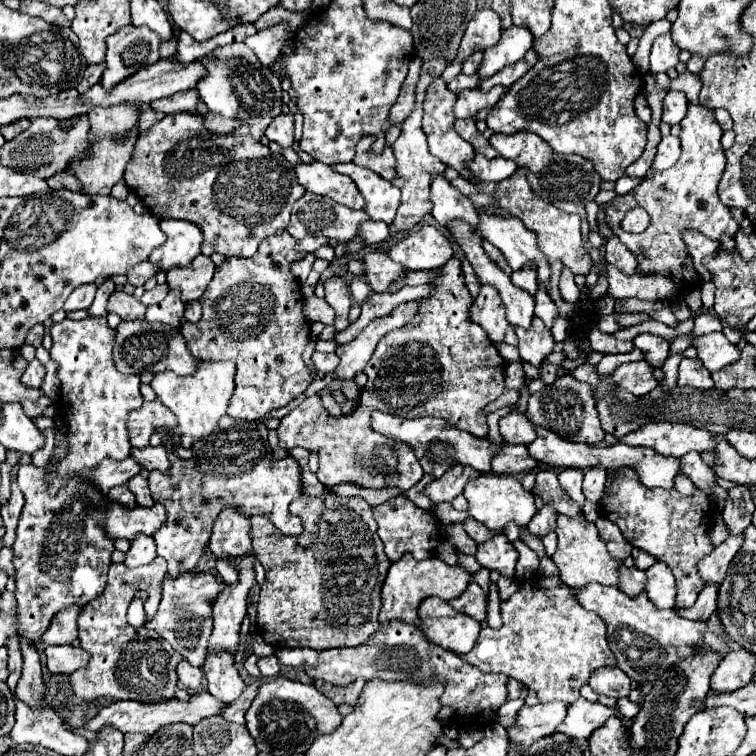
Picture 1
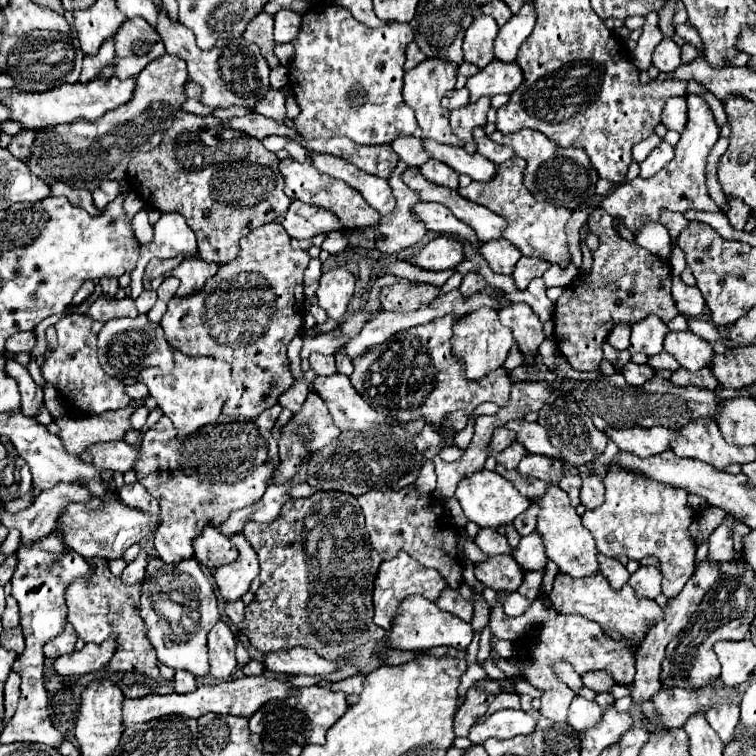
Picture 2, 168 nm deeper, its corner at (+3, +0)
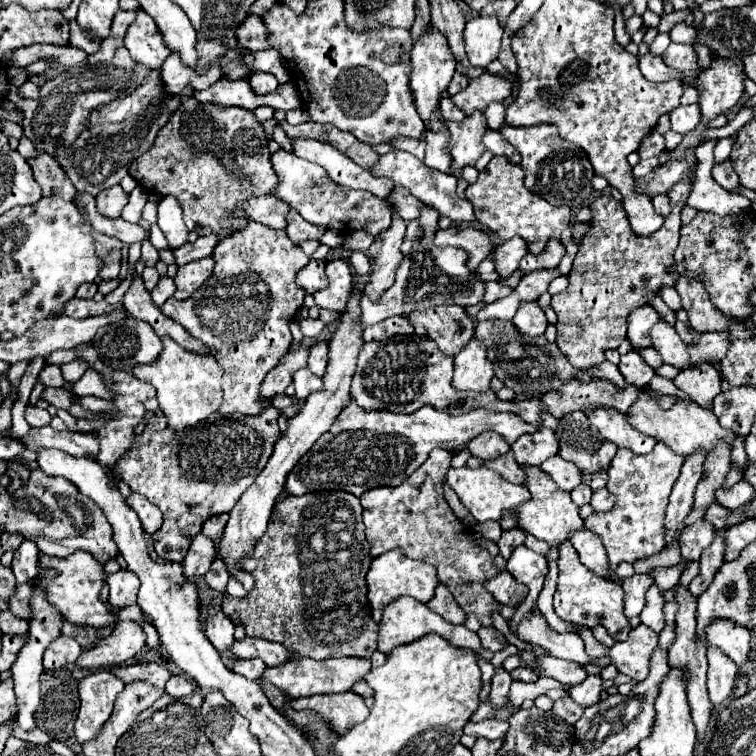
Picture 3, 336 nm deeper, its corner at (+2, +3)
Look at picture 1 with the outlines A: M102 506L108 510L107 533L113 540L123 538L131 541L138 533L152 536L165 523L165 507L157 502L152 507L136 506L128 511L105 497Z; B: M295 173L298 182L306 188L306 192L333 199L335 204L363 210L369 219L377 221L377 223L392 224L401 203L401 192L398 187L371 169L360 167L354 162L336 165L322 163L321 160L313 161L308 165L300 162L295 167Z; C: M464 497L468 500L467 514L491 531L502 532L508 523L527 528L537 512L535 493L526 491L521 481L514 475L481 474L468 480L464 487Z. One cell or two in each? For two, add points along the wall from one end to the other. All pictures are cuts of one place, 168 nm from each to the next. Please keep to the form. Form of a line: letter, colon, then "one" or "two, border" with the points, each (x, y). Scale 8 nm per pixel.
A: one
B: two, border (333, 165), (335, 169), (345, 174), (355, 184), (364, 202), (363, 209)
C: one

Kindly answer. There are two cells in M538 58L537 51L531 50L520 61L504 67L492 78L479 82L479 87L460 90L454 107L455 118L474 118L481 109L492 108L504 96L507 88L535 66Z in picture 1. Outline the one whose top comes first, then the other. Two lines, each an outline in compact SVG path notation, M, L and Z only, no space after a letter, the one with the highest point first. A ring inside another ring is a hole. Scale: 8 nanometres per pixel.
M529 51L523 59L512 65L504 67L504 70L498 71L495 73L492 78L485 79L485 81L479 82L479 87L482 91L487 92L495 86L504 86L509 88L513 83L516 83L520 77L523 77L524 74L527 74L528 71L535 66L535 63L538 61L539 55L537 51Z
M504 86L492 87L487 92L482 91L480 87L460 90L454 107L455 118L474 118L481 109L492 108L493 105L496 105L500 98L504 96L506 90L507 88Z

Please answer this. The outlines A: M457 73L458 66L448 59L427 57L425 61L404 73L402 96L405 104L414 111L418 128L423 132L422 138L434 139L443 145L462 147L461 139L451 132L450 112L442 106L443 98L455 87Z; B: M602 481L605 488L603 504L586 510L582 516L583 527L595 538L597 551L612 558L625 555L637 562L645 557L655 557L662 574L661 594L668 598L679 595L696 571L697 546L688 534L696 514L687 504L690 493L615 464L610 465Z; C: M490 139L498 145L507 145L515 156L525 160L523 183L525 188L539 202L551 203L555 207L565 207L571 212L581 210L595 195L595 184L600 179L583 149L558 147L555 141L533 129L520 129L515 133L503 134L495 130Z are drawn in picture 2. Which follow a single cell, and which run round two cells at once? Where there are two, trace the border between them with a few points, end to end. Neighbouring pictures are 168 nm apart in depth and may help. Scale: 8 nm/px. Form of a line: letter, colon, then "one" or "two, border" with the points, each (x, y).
A: one
B: one
C: one

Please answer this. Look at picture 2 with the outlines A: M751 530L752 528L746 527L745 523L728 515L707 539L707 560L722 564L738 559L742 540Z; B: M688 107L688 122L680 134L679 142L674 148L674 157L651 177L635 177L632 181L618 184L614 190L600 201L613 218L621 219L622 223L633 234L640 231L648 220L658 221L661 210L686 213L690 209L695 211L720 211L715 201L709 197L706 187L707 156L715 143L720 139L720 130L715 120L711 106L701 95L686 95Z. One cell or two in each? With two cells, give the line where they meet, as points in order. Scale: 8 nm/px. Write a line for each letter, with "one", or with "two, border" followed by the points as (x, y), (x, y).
A: two, border (736, 522), (730, 526), (730, 531), (733, 547), (738, 555)
B: one

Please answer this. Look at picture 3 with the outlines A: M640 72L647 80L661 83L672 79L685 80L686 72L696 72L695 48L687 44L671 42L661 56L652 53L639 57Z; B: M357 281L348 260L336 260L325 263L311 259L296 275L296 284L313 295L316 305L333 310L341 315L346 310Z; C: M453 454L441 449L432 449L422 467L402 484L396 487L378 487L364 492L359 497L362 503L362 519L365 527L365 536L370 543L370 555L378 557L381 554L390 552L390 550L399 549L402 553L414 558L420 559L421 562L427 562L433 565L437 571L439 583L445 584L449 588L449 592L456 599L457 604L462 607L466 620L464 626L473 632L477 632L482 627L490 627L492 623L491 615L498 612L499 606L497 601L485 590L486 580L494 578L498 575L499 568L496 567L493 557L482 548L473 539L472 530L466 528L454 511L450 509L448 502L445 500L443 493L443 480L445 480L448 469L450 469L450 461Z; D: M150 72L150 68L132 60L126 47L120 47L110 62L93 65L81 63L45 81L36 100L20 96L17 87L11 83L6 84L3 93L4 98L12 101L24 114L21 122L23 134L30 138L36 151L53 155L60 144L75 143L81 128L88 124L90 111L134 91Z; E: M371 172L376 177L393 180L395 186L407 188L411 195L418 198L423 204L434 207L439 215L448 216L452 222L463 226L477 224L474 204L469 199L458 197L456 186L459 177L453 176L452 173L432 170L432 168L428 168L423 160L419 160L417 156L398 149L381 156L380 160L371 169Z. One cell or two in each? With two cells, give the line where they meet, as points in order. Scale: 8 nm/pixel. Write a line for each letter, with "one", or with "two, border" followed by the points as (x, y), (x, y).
A: two, border (661, 56), (661, 59), (667, 65), (674, 67), (684, 74)
B: two, border (325, 263), (326, 284), (312, 294)
C: one
D: one
E: one

